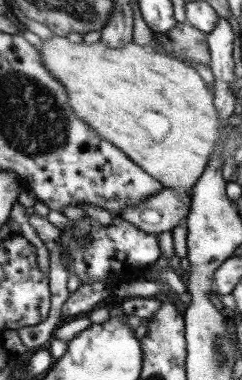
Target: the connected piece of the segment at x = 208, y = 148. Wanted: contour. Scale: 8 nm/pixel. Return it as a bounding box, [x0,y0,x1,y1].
[40,36,221,191]

